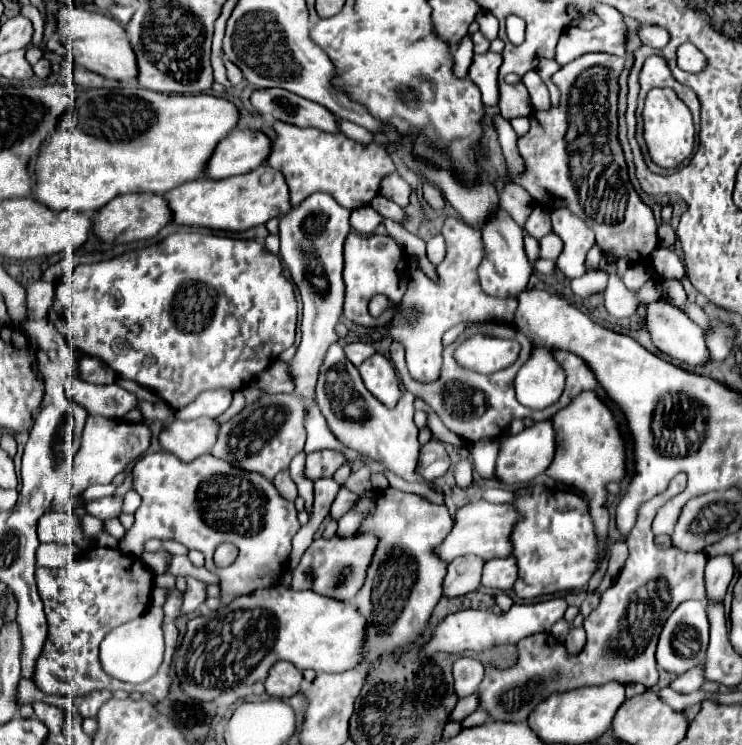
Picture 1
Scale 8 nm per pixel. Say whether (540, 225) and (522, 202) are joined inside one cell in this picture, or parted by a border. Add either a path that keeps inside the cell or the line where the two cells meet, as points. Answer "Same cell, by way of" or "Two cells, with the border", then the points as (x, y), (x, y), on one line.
Two cells, with the border (524, 227), (527, 223), (528, 217), (531, 215), (531, 212), (533, 211), (533, 208), (536, 206), (536, 203)

